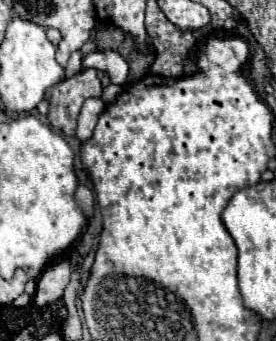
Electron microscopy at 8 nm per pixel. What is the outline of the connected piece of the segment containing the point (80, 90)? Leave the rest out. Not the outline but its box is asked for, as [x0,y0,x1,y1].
[46,69,102,135]

